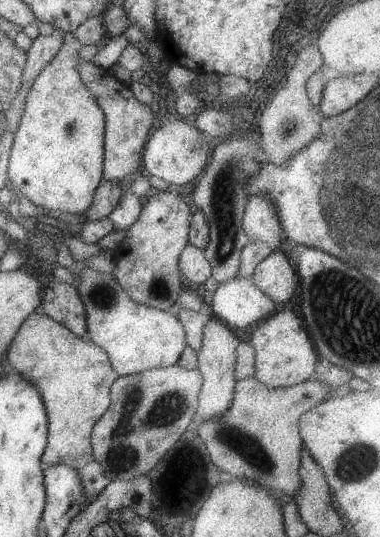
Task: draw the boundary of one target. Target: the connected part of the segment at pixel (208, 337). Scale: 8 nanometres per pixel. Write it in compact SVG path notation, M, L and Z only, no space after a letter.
M211 316L203 326L202 342L196 351L199 373L202 384L198 393L196 421L205 421L223 413L230 404L234 383L234 367L236 362L236 347L240 341L227 325Z

